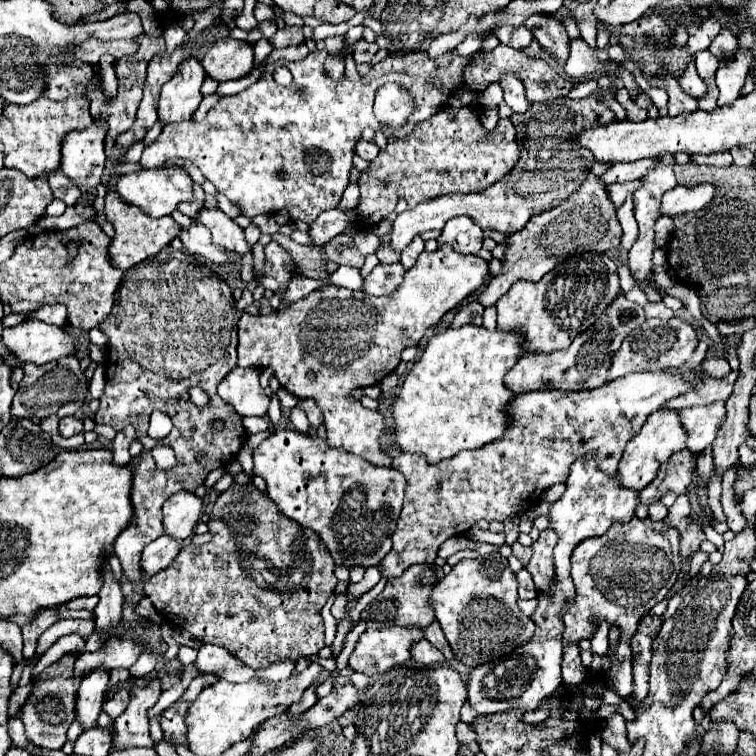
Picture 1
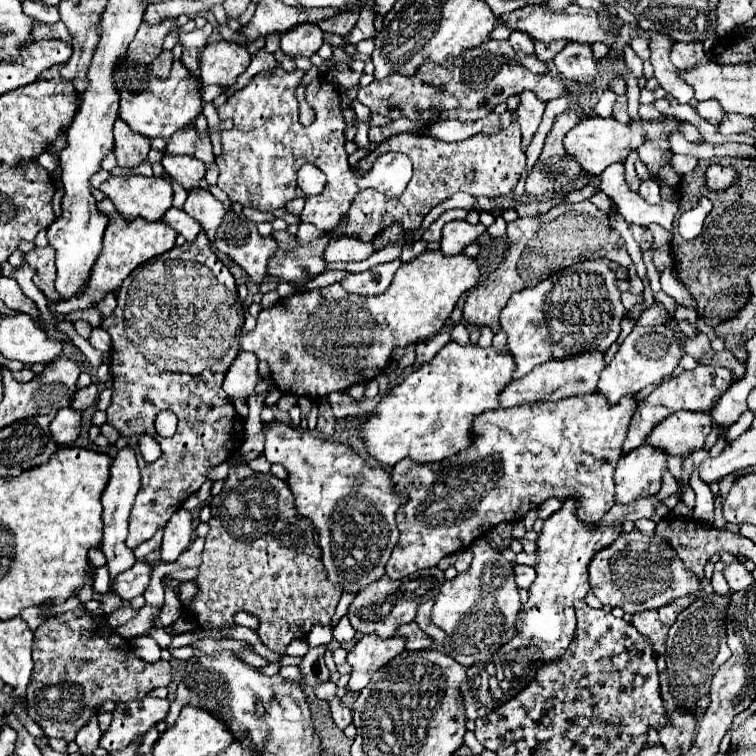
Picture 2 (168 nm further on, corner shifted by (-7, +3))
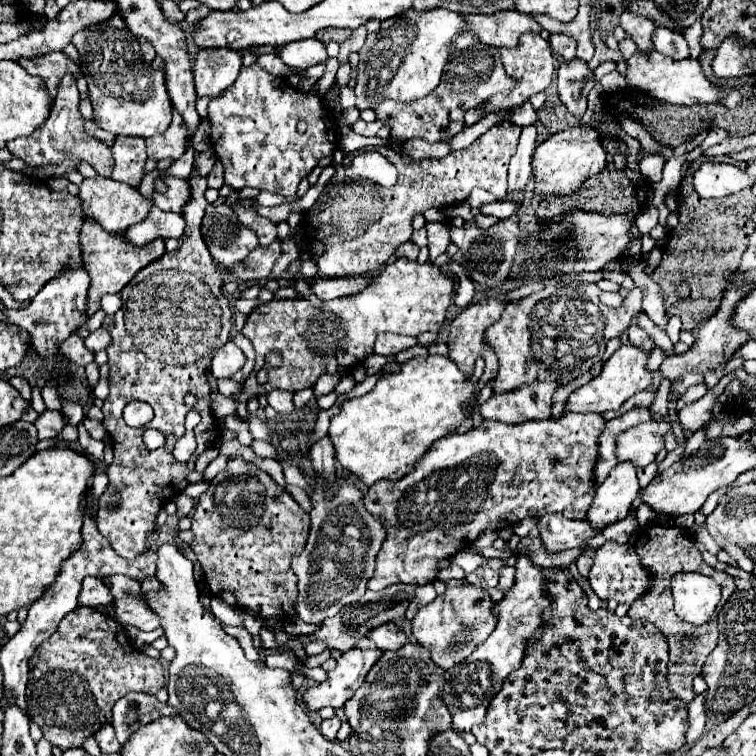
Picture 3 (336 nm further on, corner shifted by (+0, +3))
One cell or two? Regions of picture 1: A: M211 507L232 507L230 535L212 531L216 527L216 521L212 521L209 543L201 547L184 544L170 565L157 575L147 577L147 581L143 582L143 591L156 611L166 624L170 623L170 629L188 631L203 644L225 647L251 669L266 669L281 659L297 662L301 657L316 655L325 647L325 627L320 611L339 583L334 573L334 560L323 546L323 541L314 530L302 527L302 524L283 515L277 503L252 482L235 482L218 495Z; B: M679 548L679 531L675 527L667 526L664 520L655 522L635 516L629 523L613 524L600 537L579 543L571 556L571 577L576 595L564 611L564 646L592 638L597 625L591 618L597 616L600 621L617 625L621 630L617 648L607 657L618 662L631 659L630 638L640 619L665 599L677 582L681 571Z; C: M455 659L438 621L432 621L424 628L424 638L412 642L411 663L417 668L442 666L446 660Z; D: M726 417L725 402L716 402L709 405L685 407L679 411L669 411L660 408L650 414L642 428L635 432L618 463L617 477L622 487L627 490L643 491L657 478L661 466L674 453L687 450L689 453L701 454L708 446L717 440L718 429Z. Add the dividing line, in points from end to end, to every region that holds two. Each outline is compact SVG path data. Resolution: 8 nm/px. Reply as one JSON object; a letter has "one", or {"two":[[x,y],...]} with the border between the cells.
{"A":"one","B":"one","C":{"two":[[424,638],[441,653],[445,660]]},"D":{"two":[[678,411],[677,414],[681,426],[686,433],[685,449]]}}

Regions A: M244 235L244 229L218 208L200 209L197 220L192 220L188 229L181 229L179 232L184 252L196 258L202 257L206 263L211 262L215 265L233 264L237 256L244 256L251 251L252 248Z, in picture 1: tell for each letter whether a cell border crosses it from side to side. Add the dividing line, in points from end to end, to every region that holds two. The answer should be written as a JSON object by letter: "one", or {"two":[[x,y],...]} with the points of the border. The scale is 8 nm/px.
{"A":{"two":[[196,221],[200,222],[209,231],[210,240],[215,245],[221,246],[236,256]]}}

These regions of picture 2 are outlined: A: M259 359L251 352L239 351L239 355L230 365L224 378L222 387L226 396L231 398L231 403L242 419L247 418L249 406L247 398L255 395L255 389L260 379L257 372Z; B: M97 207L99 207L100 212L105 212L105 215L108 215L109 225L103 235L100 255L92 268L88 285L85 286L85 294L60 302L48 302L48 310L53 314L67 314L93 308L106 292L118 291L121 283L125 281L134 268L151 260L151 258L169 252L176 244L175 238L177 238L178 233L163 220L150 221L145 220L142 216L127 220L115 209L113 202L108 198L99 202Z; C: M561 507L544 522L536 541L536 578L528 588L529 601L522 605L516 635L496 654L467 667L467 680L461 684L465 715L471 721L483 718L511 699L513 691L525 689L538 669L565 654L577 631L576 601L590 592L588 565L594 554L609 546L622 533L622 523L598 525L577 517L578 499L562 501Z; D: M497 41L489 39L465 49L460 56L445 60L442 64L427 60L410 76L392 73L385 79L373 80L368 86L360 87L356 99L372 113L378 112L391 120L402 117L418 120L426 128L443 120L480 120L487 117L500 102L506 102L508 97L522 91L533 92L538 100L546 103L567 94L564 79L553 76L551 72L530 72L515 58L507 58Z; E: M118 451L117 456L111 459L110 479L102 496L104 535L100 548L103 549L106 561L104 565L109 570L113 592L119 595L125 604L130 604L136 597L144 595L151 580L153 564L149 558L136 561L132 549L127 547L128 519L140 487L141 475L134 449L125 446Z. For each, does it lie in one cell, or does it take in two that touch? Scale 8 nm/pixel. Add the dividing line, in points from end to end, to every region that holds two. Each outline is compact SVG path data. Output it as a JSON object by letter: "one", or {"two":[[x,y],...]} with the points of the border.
{"A":"one","B":"one","C":"one","D":"one","E":{"two":[[136,561],[131,567],[121,572],[112,584]]}}

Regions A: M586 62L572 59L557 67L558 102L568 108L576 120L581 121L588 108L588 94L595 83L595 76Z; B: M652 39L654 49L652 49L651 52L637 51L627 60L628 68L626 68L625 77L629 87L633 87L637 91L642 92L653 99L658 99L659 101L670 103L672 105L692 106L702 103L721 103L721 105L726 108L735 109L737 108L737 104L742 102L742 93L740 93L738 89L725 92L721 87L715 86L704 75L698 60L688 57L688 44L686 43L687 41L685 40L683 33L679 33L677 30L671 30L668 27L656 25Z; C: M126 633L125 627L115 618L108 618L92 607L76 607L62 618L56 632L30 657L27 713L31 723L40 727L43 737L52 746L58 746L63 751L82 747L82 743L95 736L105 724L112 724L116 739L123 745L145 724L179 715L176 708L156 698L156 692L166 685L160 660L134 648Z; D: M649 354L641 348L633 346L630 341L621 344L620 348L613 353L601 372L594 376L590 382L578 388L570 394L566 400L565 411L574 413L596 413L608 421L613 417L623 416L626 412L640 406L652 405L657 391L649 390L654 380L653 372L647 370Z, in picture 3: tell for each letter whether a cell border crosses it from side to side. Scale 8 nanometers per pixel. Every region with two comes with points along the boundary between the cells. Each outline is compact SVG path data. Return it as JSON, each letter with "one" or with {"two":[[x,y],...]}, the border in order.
{"A":"one","B":{"two":[[654,49],[673,59],[687,57]]},"C":{"two":[[154,695],[138,691],[126,693],[113,705],[111,723]]},"D":{"two":[[647,389],[637,391],[617,410],[608,409],[602,415]]}}

